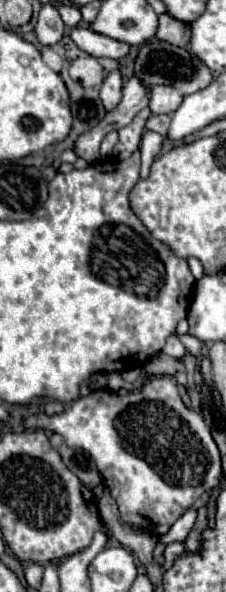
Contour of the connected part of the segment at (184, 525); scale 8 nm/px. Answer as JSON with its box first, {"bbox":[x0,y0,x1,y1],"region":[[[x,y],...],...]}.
{"bbox":[159,509,197,545],"region":[[[189,509],[172,525],[166,534],[159,536],[159,541],[166,545],[174,541],[183,542],[191,532],[196,519],[197,510]]]}

